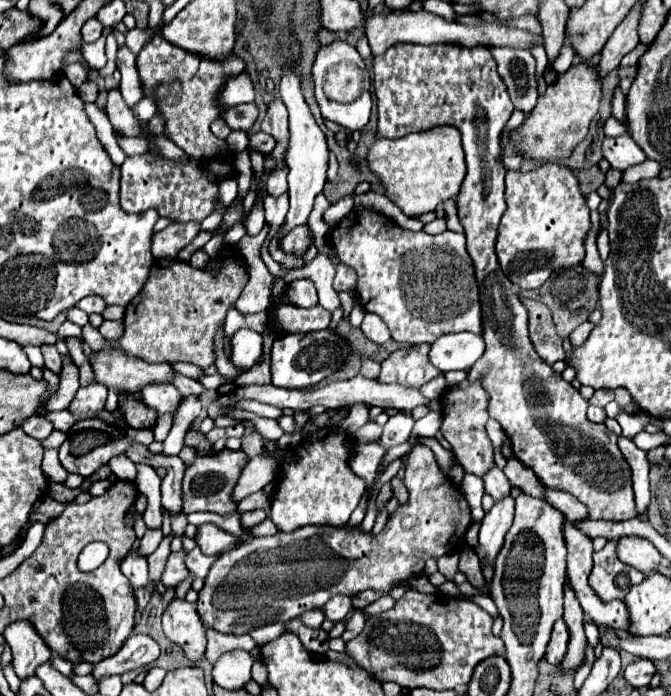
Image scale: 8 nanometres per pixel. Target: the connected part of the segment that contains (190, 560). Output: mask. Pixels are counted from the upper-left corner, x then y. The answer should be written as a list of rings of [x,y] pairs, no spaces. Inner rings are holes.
[[[199,547],[187,551],[187,555],[185,555],[185,565],[187,565],[187,569],[189,569],[195,577],[201,577],[201,579],[207,577],[207,571],[209,571],[209,567],[213,565],[213,561],[217,561],[217,557],[215,557],[215,555],[213,555],[213,557],[203,555]]]

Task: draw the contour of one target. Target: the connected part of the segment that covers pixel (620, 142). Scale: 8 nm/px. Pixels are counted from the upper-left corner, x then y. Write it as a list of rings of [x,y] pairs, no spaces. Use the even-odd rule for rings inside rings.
[[[629,133],[619,137],[607,137],[603,141],[603,157],[611,163],[613,169],[619,169],[619,171],[625,171],[647,159],[645,151],[633,141]]]

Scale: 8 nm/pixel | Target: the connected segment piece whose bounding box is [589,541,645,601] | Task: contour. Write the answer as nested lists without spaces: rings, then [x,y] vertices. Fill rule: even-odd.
[[[609,541],[601,551],[593,553],[593,571],[589,575],[589,587],[601,601],[625,599],[629,587],[641,583],[645,573],[621,563],[615,555],[615,541]]]

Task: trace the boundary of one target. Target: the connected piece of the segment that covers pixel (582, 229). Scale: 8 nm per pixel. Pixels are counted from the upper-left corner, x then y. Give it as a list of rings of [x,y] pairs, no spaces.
[[[541,163],[531,171],[509,171],[505,185],[507,211],[499,223],[495,253],[509,281],[521,289],[537,289],[555,271],[581,263],[591,221],[575,173],[559,163]]]

